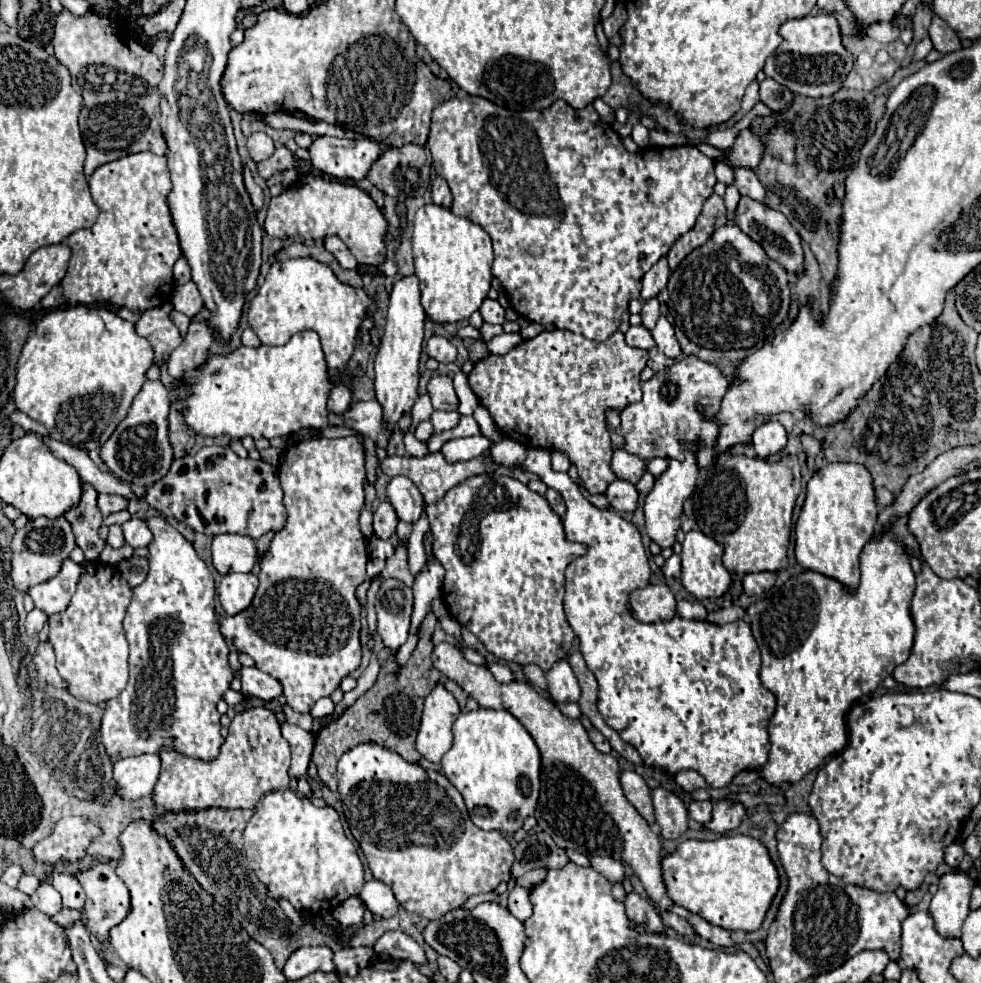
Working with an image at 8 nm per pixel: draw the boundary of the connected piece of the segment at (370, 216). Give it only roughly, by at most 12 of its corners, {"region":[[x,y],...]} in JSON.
{"region":[[303,174],[271,198],[271,238],[339,236],[363,266],[385,262],[371,196]]}

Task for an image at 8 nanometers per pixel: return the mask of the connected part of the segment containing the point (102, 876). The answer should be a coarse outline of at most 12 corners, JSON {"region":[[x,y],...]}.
{"region":[[109,862],[79,872],[87,928],[99,942],[129,914],[129,890]]}

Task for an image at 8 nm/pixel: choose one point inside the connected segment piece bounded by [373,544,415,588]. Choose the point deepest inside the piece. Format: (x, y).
(396, 567)

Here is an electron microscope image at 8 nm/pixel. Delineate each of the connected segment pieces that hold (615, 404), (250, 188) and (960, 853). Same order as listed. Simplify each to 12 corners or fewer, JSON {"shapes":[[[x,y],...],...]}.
{"shapes":[[[545,330],[467,378],[503,436],[617,480],[647,350]],[[243,168],[243,178],[253,206],[261,210],[263,192],[255,184],[251,170]],[[951,844],[945,850],[945,862],[957,868],[965,850],[961,844]]]}

